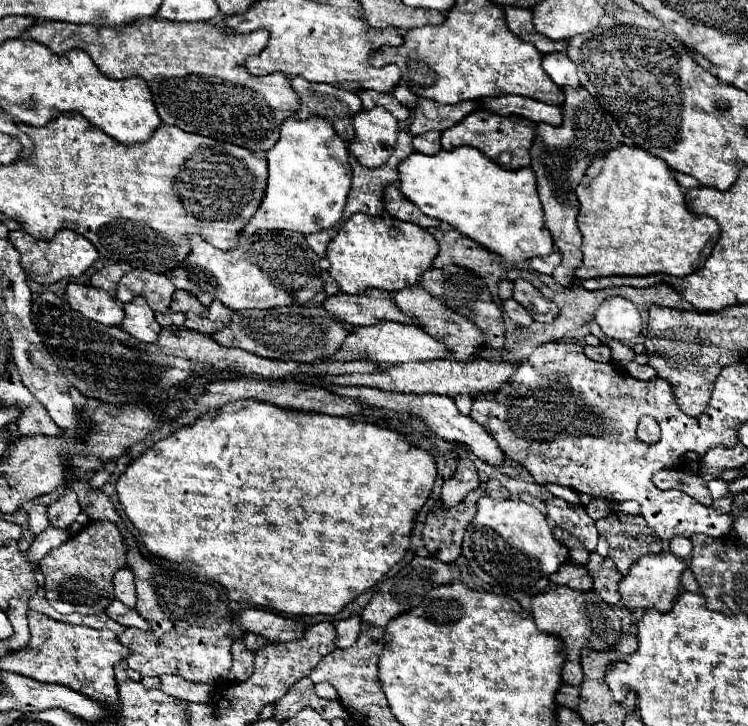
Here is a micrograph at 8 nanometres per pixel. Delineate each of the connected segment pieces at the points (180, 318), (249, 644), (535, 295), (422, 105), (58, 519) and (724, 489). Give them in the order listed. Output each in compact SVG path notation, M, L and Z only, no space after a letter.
M166 311L162 315L156 315L156 319L162 327L182 327L184 325L184 313L176 313L176 311Z
M246 633L242 641L244 641L246 649L248 649L248 651L252 651L252 653L256 653L256 651L258 651L262 645L266 645L266 639L262 639L262 637L254 635L254 633Z
M524 279L514 281L514 299L528 309L534 321L552 323L558 317L558 305L554 301L548 301L532 283Z
M418 99L416 113L410 123L410 133L412 135L420 135L426 131L440 131L442 133L442 131L454 127L456 123L460 123L472 111L476 111L476 107L478 107L476 101L458 103L458 105L450 107L450 105L434 103L430 99Z
M66 489L60 495L60 499L48 507L48 523L50 523L50 527L64 529L64 527L70 527L74 523L78 513L80 513L78 497L74 495L72 489Z
M714 479L714 481L708 483L708 489L710 489L714 499L722 499L722 497L730 495L728 493L728 485L730 485L730 481L726 481L726 479Z

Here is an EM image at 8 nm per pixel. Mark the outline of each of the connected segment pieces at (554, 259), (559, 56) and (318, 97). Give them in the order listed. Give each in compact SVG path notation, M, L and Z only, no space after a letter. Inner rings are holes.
M554 249L554 251L552 251L550 255L546 255L546 257L534 257L534 259L530 259L530 267L532 267L534 271L552 275L554 269L560 265L560 261L562 261L562 255L558 253L558 249Z
M542 53L542 69L548 73L548 77L558 85L570 85L570 87L578 87L578 77L576 77L576 65L568 59L566 53Z
M294 77L290 83L300 97L300 107L294 113L296 119L300 121L306 121L310 117L328 119L344 141L350 139L348 131L352 123L348 115L358 113L362 109L360 97L354 91L344 91L328 83L310 83L304 77Z

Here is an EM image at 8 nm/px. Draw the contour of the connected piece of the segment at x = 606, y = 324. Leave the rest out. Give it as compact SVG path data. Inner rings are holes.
M616 295L600 303L600 307L596 309L594 321L600 325L606 337L618 339L618 341L630 341L642 331L642 319L636 305Z

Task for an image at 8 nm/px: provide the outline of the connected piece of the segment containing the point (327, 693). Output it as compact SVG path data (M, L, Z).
M318 683L318 685L316 685L316 693L318 693L322 699L338 701L338 693L334 691L334 685L330 685L330 683Z

